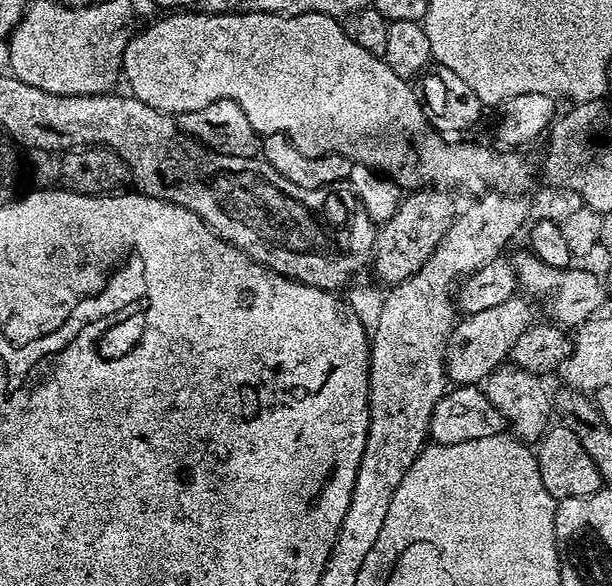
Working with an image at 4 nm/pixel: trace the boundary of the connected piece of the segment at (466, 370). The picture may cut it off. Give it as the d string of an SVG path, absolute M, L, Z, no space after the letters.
M515 294L508 302L492 306L492 310L480 310L480 314L463 315L454 325L446 343L446 375L455 385L481 385L487 376L507 363L516 338L530 329L530 308Z

